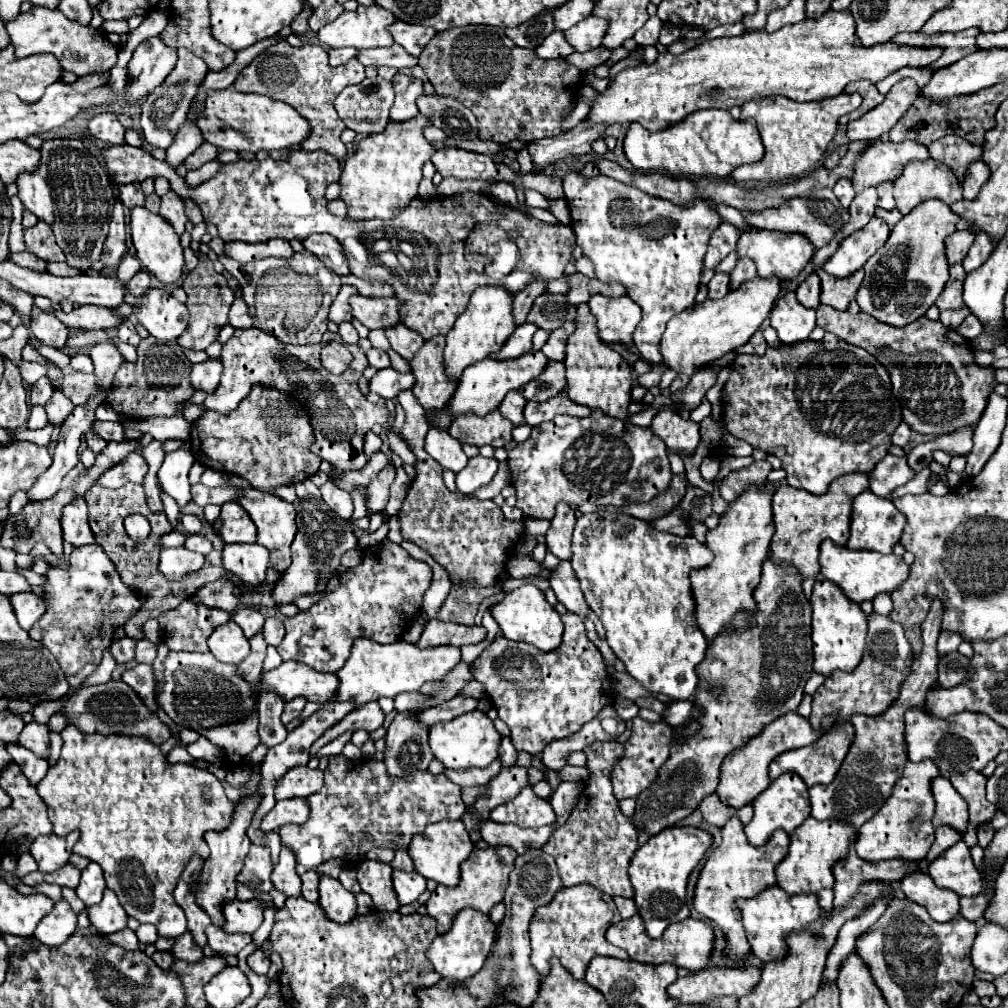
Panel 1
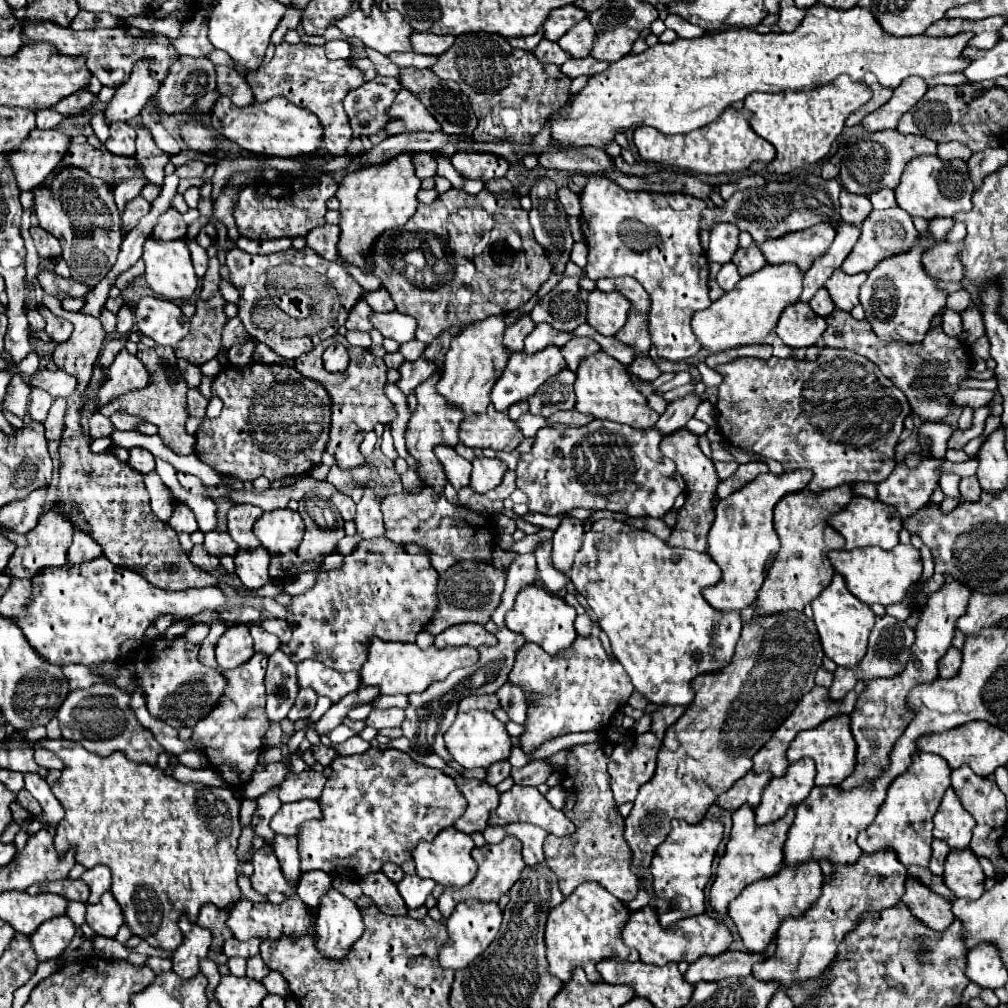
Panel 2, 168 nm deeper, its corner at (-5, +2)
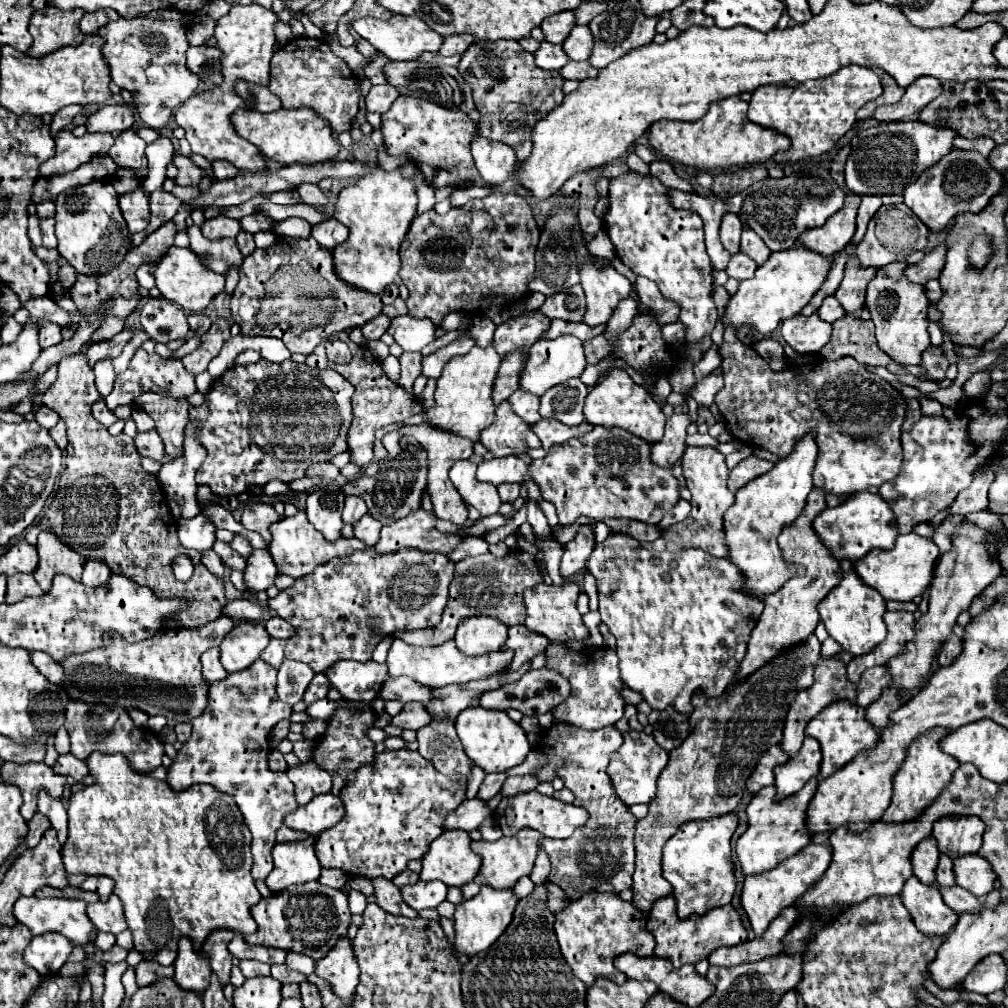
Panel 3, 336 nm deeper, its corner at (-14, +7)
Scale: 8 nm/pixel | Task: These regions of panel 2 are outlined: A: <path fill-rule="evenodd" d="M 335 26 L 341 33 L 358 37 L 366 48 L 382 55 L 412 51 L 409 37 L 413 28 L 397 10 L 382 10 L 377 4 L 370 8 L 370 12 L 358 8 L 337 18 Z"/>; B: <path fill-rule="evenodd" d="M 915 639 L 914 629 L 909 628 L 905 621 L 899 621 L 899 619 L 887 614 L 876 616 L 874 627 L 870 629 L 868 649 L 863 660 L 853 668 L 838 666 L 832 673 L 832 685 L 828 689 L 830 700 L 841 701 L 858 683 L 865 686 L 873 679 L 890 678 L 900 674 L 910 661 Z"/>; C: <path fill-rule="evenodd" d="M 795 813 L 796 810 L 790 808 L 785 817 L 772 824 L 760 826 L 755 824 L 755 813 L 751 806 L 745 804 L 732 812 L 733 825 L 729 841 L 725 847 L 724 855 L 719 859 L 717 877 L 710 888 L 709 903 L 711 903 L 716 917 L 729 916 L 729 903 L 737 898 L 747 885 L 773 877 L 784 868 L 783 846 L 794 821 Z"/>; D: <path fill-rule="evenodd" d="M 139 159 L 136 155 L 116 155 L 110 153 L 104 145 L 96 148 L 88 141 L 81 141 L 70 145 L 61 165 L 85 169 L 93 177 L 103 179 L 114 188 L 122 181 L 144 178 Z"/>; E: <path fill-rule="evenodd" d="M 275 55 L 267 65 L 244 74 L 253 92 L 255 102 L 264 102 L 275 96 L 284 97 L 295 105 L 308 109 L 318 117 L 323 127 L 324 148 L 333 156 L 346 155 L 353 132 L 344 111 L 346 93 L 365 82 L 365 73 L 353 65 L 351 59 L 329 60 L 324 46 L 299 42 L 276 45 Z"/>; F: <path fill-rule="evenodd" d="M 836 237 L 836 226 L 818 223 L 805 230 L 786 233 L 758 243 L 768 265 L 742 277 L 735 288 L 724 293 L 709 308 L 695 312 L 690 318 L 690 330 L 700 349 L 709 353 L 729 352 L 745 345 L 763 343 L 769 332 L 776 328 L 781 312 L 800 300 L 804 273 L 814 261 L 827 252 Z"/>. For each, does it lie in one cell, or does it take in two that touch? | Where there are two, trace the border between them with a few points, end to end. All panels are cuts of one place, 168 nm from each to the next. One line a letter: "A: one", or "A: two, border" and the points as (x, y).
A: one
B: one
C: one
D: one
E: one
F: two, border (768, 265), (792, 262), (803, 273)

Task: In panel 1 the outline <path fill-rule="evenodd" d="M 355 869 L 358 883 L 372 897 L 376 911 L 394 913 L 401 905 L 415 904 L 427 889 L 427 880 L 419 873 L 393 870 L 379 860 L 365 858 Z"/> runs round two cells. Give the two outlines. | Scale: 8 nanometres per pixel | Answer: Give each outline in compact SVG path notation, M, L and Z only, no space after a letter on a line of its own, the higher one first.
M365 858L355 869L362 891L372 897L373 910L394 913L400 908L396 891L393 890L393 868L390 864Z
M393 870L392 881L393 890L397 894L397 902L400 902L400 905L417 903L418 897L427 889L426 878L416 872Z

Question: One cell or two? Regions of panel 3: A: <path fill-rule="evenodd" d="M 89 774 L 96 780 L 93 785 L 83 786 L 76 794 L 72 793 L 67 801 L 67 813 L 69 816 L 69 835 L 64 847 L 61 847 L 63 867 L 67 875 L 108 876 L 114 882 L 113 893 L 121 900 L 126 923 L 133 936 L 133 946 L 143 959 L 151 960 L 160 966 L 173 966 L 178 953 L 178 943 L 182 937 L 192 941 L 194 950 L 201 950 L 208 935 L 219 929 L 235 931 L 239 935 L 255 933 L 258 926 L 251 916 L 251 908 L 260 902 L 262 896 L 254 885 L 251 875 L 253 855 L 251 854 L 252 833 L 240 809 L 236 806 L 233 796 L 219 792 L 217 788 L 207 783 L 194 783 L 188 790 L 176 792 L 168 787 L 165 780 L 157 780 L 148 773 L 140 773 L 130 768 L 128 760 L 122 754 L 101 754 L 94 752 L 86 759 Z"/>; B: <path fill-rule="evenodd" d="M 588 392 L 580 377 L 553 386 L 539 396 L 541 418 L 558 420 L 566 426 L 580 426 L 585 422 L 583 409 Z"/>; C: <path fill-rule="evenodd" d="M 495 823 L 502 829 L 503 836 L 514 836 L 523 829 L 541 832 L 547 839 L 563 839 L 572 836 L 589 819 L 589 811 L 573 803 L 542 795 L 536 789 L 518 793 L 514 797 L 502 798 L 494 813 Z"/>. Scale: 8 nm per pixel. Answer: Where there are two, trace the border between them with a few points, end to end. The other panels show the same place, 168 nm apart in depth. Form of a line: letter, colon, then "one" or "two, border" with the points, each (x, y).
A: one
B: one
C: one

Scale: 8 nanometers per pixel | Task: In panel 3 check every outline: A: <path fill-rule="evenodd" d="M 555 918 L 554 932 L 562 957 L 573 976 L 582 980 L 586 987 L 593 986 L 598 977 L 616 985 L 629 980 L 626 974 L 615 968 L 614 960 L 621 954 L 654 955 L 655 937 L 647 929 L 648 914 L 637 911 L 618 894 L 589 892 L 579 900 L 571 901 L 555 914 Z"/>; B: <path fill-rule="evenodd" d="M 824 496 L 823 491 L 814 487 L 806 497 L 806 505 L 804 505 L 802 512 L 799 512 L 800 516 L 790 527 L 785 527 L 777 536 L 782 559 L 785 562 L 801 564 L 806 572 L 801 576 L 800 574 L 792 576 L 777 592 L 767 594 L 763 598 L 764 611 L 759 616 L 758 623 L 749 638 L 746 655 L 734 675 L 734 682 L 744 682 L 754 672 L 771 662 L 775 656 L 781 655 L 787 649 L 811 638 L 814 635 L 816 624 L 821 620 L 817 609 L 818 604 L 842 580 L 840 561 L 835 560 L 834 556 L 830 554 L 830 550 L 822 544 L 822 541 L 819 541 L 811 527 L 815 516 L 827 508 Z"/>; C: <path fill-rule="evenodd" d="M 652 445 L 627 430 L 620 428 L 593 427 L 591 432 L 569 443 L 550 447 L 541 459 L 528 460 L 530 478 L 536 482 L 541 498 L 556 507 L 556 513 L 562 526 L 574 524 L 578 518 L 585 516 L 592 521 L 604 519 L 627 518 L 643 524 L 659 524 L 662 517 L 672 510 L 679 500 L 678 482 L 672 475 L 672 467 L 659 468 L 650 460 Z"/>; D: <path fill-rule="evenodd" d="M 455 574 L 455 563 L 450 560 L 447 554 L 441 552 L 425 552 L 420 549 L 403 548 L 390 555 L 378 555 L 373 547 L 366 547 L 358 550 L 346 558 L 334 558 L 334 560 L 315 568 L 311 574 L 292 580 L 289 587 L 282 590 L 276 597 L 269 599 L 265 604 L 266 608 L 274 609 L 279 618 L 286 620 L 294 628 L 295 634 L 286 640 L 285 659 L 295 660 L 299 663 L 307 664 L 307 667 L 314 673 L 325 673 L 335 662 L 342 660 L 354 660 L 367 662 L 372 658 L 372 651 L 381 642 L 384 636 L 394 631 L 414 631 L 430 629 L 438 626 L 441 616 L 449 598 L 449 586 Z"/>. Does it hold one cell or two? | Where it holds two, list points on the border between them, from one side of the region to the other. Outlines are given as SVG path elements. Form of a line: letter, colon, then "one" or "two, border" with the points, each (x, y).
A: one
B: one
C: one
D: one

